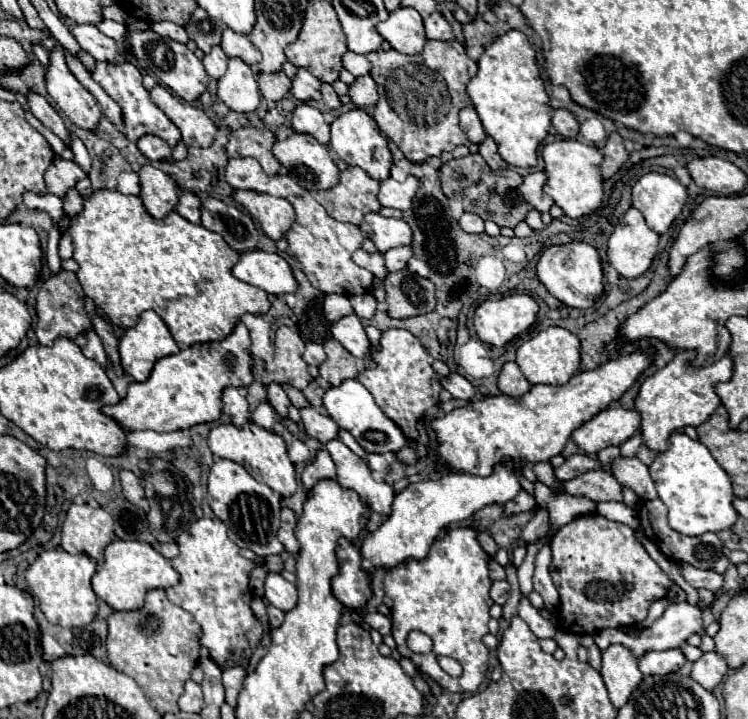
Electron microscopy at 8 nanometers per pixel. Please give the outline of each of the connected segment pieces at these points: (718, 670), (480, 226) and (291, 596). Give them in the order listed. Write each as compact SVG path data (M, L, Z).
M709 651L709 653L703 653L699 661L695 661L691 677L697 683L701 683L705 689L713 691L721 683L727 671L729 671L729 665L725 663L725 657L717 651Z
M463 213L463 217L459 219L459 225L470 234L484 232L484 220L475 213Z
M269 573L265 581L265 597L271 605L283 613L291 611L297 605L297 589L293 583L285 581L279 573Z

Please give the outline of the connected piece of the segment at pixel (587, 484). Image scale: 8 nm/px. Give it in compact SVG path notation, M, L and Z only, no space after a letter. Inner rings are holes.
M587 471L571 481L563 483L563 489L571 495L583 495L593 501L623 501L619 481L607 471Z

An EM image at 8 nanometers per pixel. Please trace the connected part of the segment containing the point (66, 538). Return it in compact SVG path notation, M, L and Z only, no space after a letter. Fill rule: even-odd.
M71 505L63 523L61 547L67 553L85 553L95 559L97 565L103 563L103 549L115 541L113 517L97 507Z

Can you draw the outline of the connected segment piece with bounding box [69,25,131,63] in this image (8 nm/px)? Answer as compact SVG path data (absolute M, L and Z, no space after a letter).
M71 25L71 35L77 39L81 49L91 53L97 61L109 61L109 63L125 63L131 59L131 53L127 47L119 45L111 37L103 35L95 25Z

